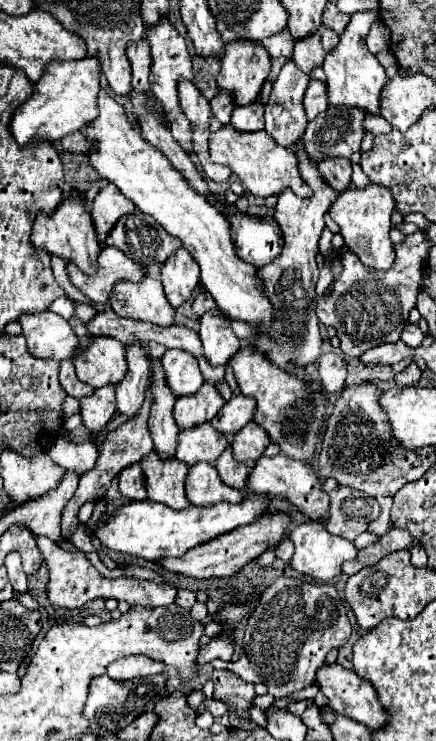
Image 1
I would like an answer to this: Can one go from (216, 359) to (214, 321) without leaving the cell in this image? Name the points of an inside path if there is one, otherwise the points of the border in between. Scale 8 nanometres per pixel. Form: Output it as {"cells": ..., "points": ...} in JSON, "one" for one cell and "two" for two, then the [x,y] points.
{"cells":"one","points":[[213,340]]}

